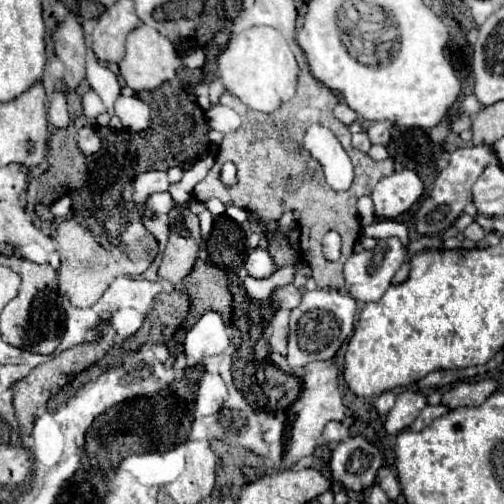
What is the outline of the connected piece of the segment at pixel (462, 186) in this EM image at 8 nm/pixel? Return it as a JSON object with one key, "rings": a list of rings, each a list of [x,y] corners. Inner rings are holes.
{"rings":[[[464,146],[452,152],[450,164],[438,174],[434,182],[432,194],[422,202],[416,222],[418,222],[418,234],[422,236],[436,236],[438,232],[444,232],[454,224],[454,220],[462,214],[464,206],[472,202],[472,184],[478,180],[478,176],[484,172],[488,164],[498,164],[498,158],[494,156],[494,150],[490,146]]]}

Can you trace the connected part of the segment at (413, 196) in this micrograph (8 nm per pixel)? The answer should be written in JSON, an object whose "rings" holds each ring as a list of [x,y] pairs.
{"rings":[[[400,170],[382,178],[374,192],[372,200],[376,206],[378,218],[396,218],[410,210],[424,192],[424,184],[414,170]]]}

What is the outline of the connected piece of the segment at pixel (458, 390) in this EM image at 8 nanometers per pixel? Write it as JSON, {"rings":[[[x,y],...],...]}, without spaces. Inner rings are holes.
{"rings":[[[480,380],[480,382],[458,382],[444,390],[442,404],[450,410],[456,410],[460,406],[480,406],[496,388],[494,380]]]}

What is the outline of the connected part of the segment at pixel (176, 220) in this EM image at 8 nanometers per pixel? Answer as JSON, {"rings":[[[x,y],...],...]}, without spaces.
{"rings":[[[174,206],[168,212],[168,220],[170,240],[166,244],[158,274],[170,284],[178,284],[184,276],[190,274],[194,262],[198,260],[202,234],[198,216],[190,212],[186,206]]]}

